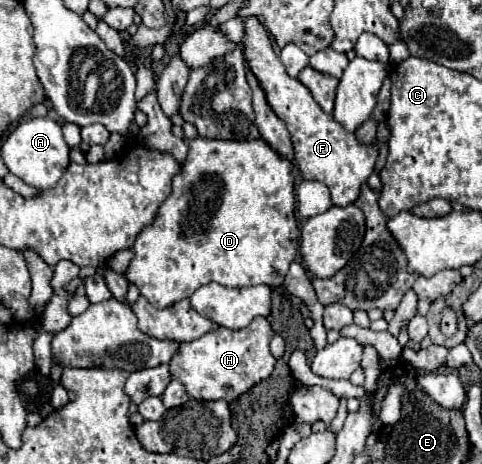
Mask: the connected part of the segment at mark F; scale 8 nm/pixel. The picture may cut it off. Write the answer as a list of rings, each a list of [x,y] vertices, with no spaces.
[[[246,17],[246,37],[242,41],[242,51],[248,59],[252,73],[258,77],[270,107],[290,131],[294,145],[294,161],[302,177],[322,181],[330,189],[330,197],[336,207],[346,207],[354,203],[360,197],[360,187],[374,171],[374,163],[378,157],[378,149],[374,147],[374,143],[360,143],[352,131],[348,131],[332,115],[324,113],[318,103],[314,103],[310,91],[298,79],[292,79],[286,73],[286,67],[272,49],[268,33],[254,17]]]

